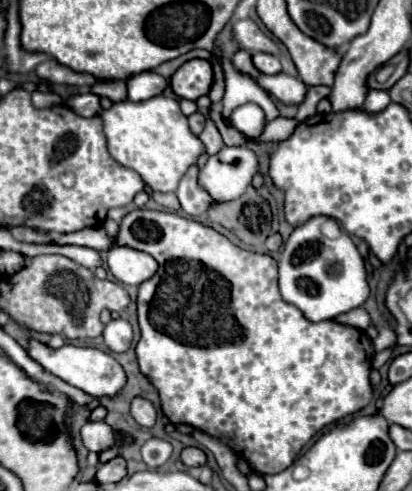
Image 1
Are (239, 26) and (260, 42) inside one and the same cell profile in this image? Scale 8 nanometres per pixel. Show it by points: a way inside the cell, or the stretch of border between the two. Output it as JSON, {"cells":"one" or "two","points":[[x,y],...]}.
{"cells":"one","points":[[250,37]]}

